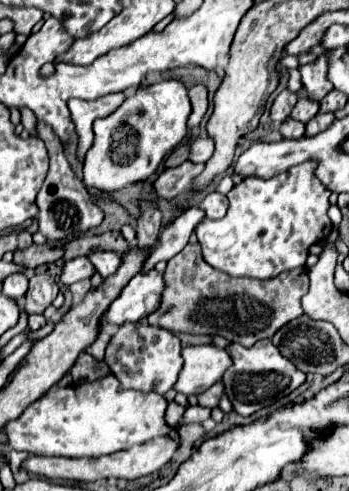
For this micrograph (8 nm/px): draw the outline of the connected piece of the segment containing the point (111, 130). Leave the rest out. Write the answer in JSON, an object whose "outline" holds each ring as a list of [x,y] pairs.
{"outline":[[[163,80],[147,88],[137,88],[133,96],[109,116],[95,120],[95,144],[85,156],[83,184],[105,194],[117,192],[127,184],[143,182],[155,174],[167,154],[181,144],[187,134],[191,102],[187,88],[179,80]]]}

